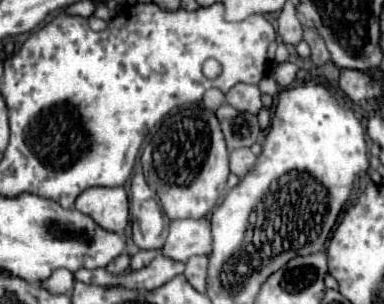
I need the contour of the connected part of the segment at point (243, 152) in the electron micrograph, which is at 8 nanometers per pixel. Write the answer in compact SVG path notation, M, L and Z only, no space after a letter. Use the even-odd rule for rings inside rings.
M239 149L231 153L231 173L243 177L255 163L255 155L249 149Z

